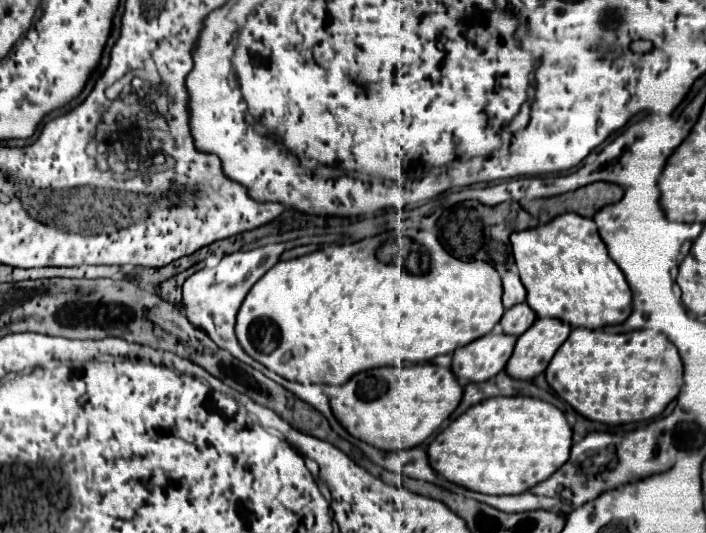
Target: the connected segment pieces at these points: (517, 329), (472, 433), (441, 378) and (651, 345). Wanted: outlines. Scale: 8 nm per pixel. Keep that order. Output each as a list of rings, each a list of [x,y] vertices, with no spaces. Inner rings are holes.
[[[522,302],[522,304],[516,304],[516,306],[508,308],[508,310],[504,312],[500,324],[502,324],[502,328],[504,328],[506,334],[520,336],[520,334],[524,334],[524,330],[526,330],[528,326],[532,326],[534,320],[536,320],[534,310],[532,310],[526,302]]]
[[[528,396],[488,398],[452,420],[428,446],[432,468],[450,482],[484,494],[522,494],[550,478],[568,458],[572,428],[554,404]]]
[[[424,362],[406,368],[384,366],[360,372],[342,384],[330,398],[338,422],[358,440],[380,450],[406,450],[432,436],[462,400],[462,386],[450,368]]]
[[[572,328],[572,336],[546,368],[548,384],[576,412],[604,424],[652,420],[678,396],[682,362],[676,346],[656,330],[608,334],[604,330]]]

